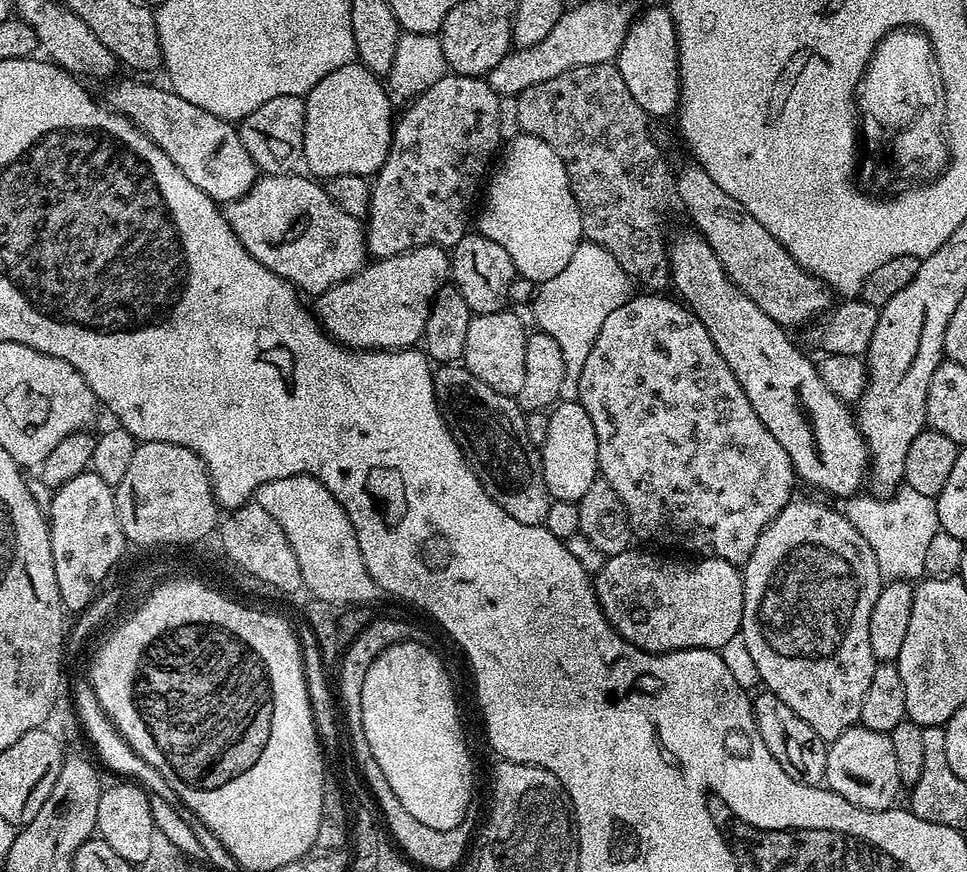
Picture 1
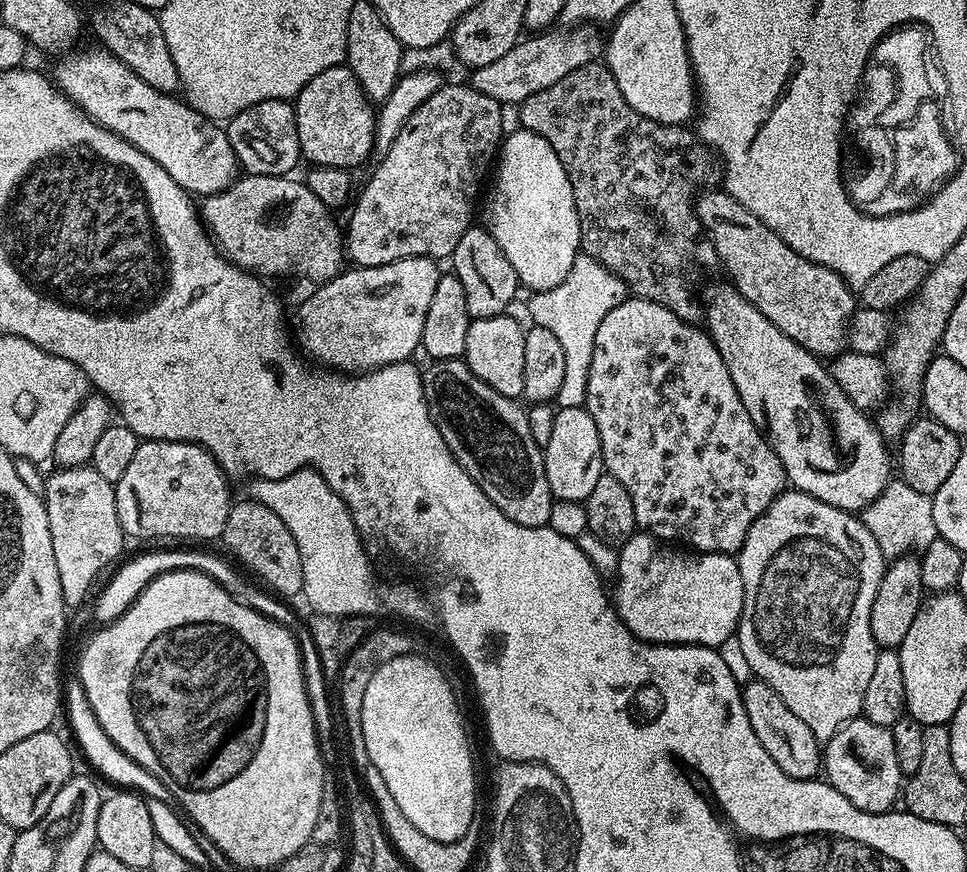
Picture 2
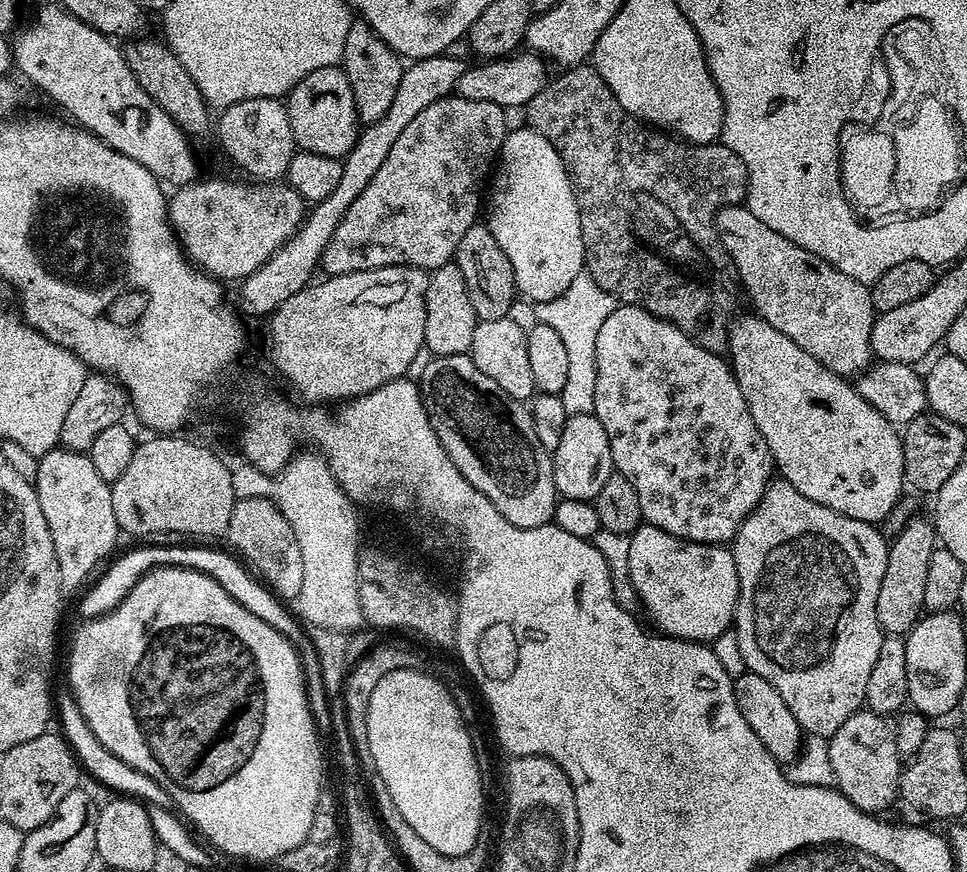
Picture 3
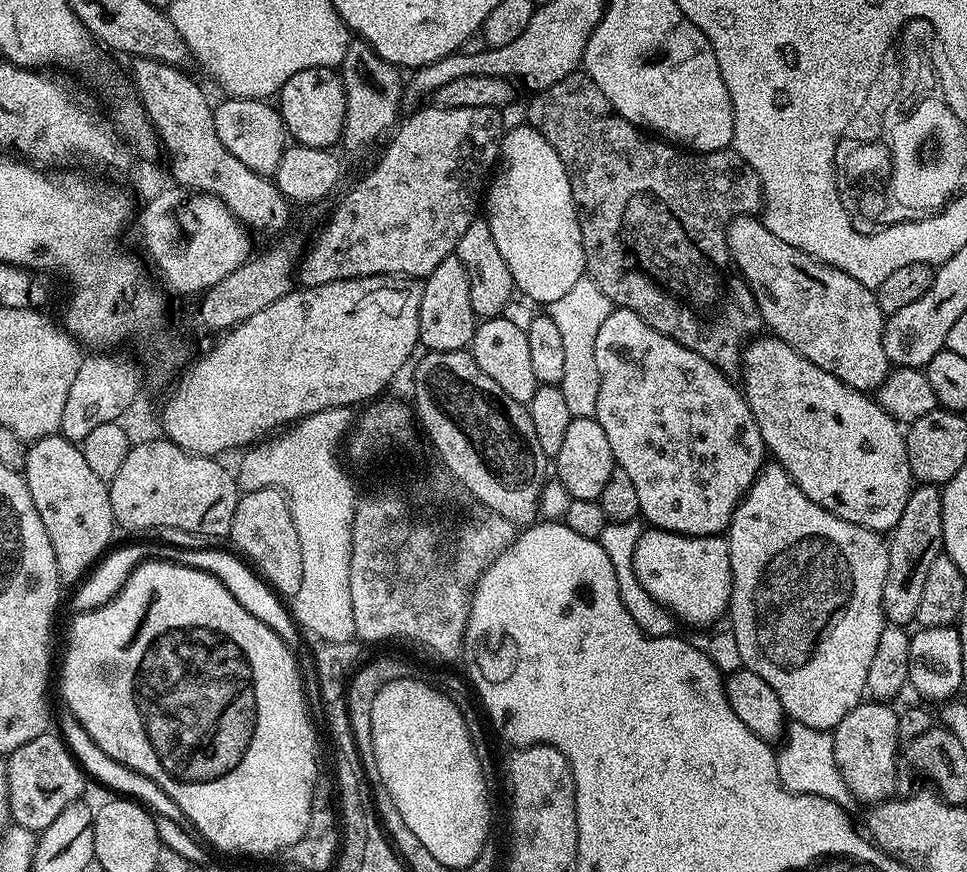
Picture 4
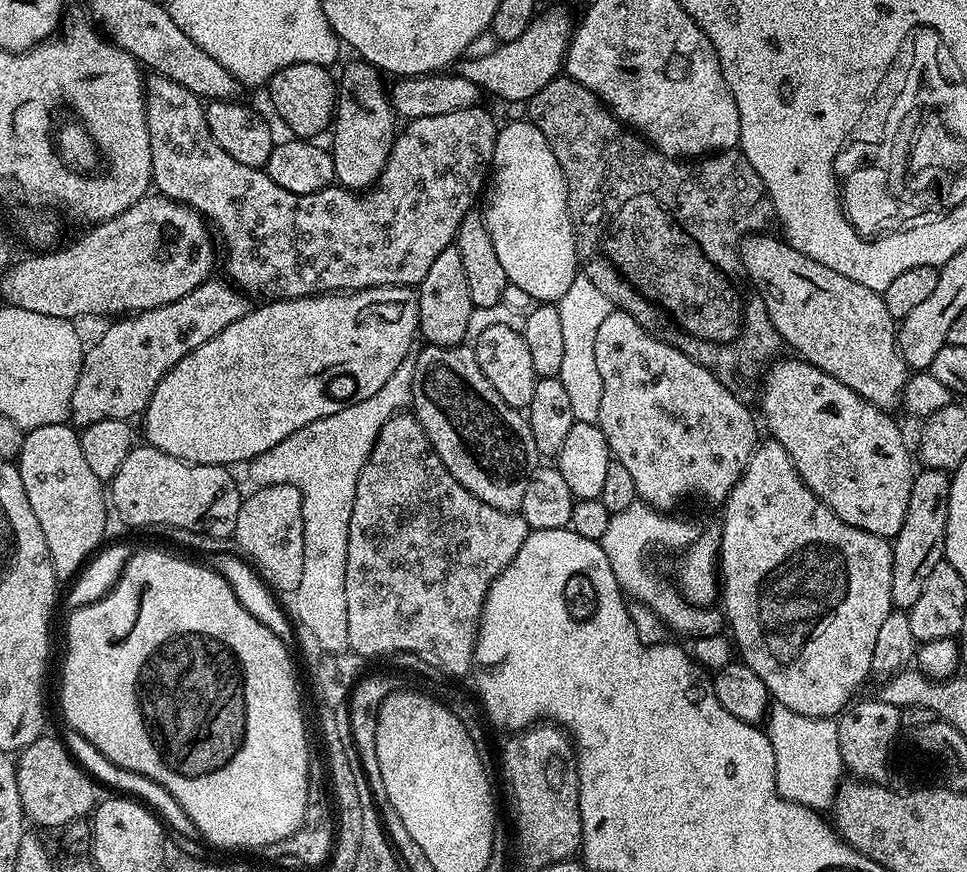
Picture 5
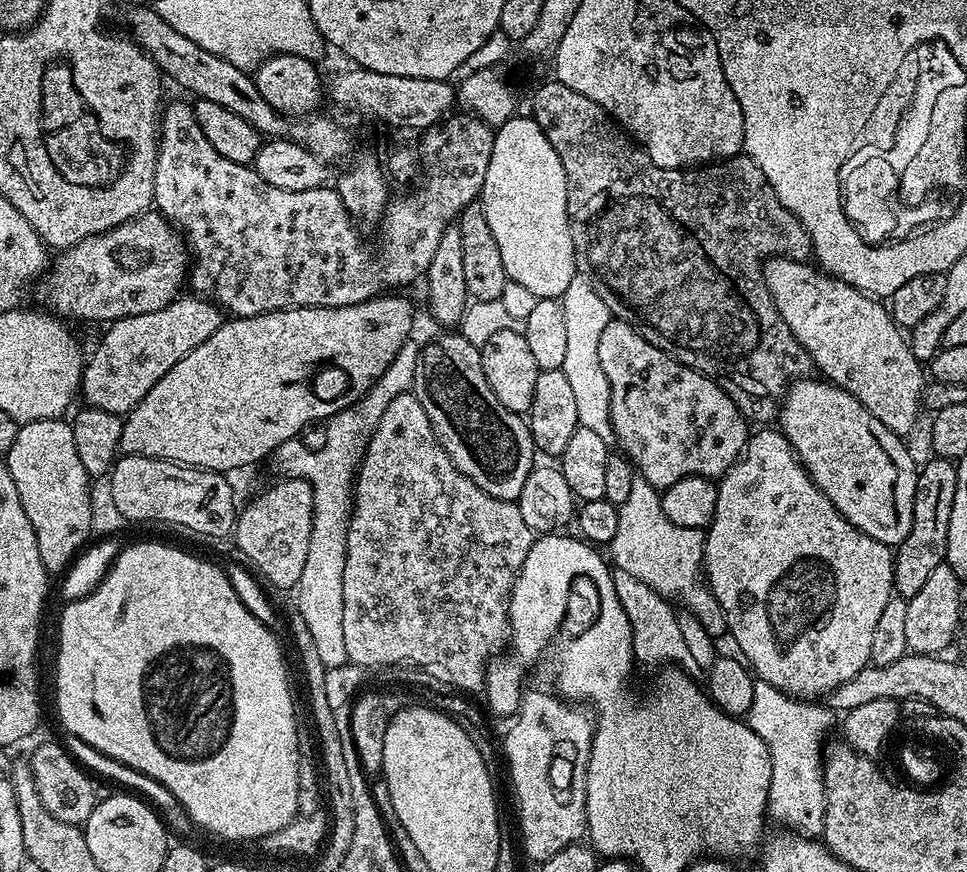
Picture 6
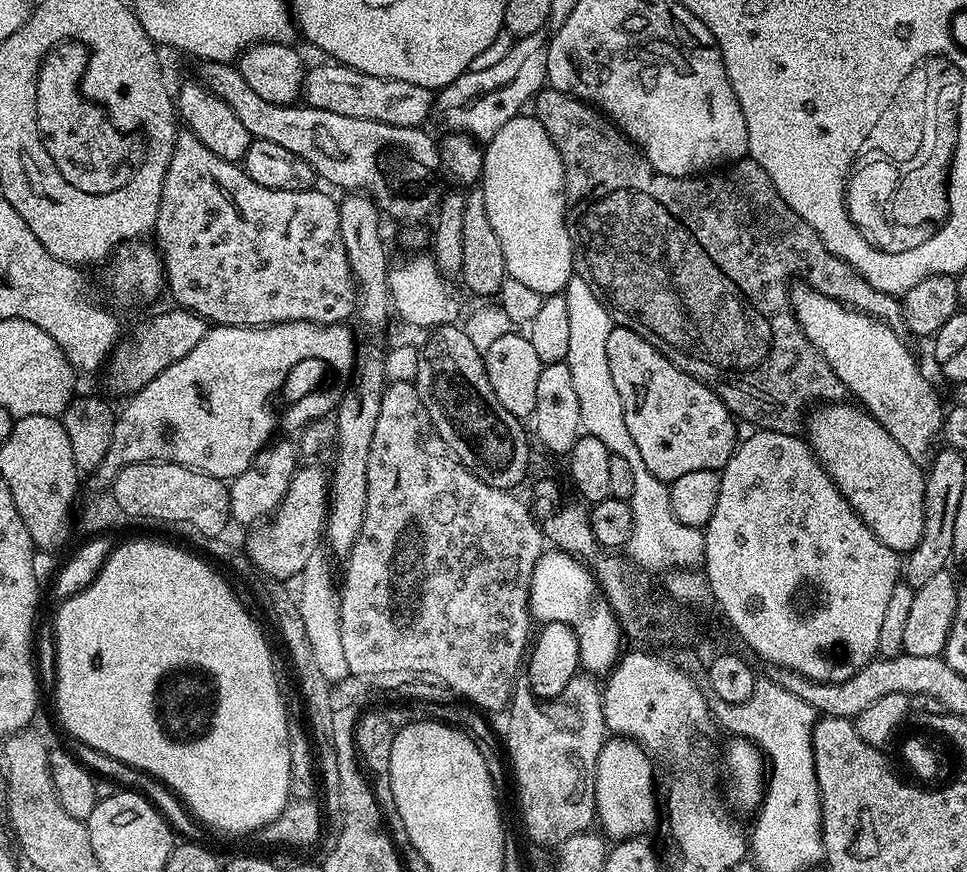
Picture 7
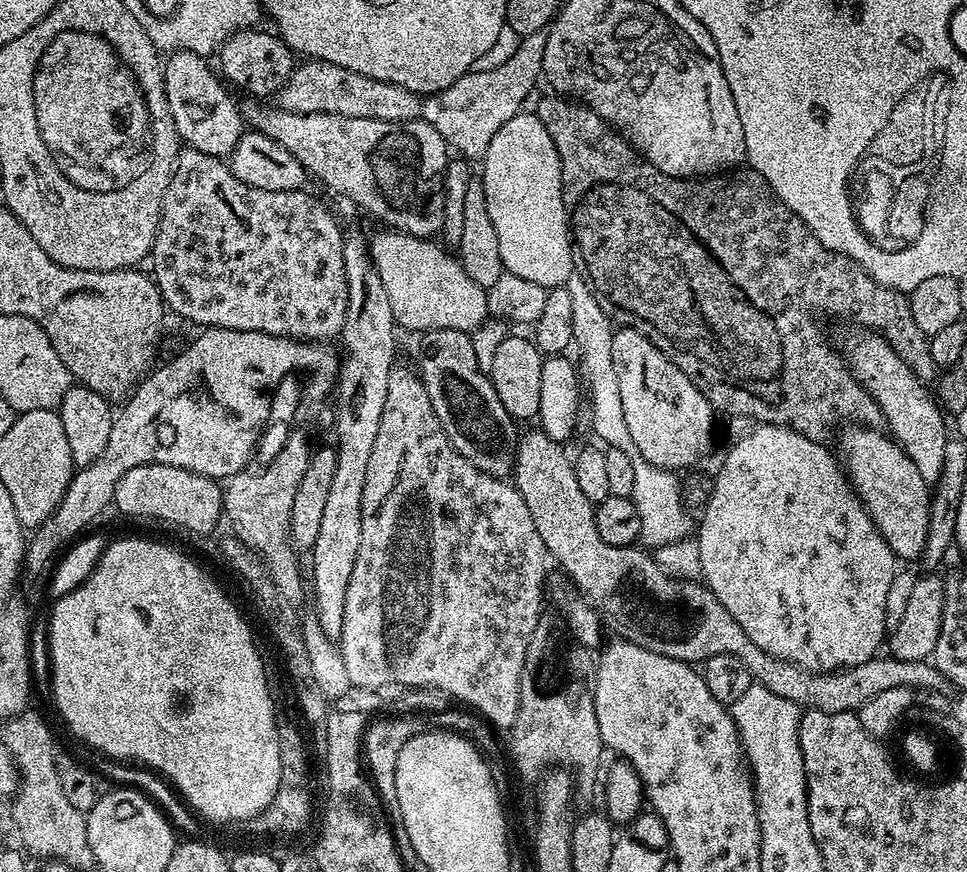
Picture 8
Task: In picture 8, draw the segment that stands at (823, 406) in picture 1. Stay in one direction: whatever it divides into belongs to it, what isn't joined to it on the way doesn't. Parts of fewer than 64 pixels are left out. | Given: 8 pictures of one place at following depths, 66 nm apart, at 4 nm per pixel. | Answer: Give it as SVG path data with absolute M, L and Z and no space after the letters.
M848 426L839 433L838 459L864 507L868 509L880 537L890 546L897 561L919 561L928 544L930 485L918 474L918 466L900 449L891 435L872 426Z

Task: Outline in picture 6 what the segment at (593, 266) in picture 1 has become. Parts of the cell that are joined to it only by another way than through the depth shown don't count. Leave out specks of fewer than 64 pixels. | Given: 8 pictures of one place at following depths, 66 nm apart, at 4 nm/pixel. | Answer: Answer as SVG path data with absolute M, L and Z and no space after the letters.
M579 274L570 282L570 286L566 286L562 303L566 314L566 362L563 372L574 393L577 422L579 427L594 430L594 434L608 440L612 436L612 423L608 420L610 382L606 382L606 374L598 362L598 341L602 338L602 330L606 330L613 320L613 314L590 281Z

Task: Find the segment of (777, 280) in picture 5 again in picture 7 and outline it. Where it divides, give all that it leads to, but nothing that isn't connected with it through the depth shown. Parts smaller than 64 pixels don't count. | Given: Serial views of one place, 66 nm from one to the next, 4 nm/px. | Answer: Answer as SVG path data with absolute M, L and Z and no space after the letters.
M803 282L797 283L791 289L790 299L792 313L803 328L806 338L810 338L810 342L820 351L822 358L830 362L834 374L838 374L845 389L851 395L853 392L857 396L855 399L864 411L870 413L888 431L890 438L894 438L894 442L898 442L898 446L902 446L902 450L906 450L906 454L910 454L912 460L927 461L933 451L932 439L937 439L941 435L946 412L944 408L940 409L940 400L936 397L931 382L924 377L923 370L916 365L911 350L900 341L901 333L889 324L875 320L873 316L867 316L865 312L858 312L851 306L839 304L834 298L814 290Z

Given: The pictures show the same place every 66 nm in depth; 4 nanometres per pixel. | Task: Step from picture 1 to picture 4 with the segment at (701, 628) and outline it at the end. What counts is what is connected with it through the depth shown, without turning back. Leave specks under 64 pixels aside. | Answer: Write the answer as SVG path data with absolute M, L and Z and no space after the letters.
M649 527L640 533L632 565L642 590L672 613L681 625L712 624L728 612L728 603L732 601L732 571L730 550L723 535L683 536Z

